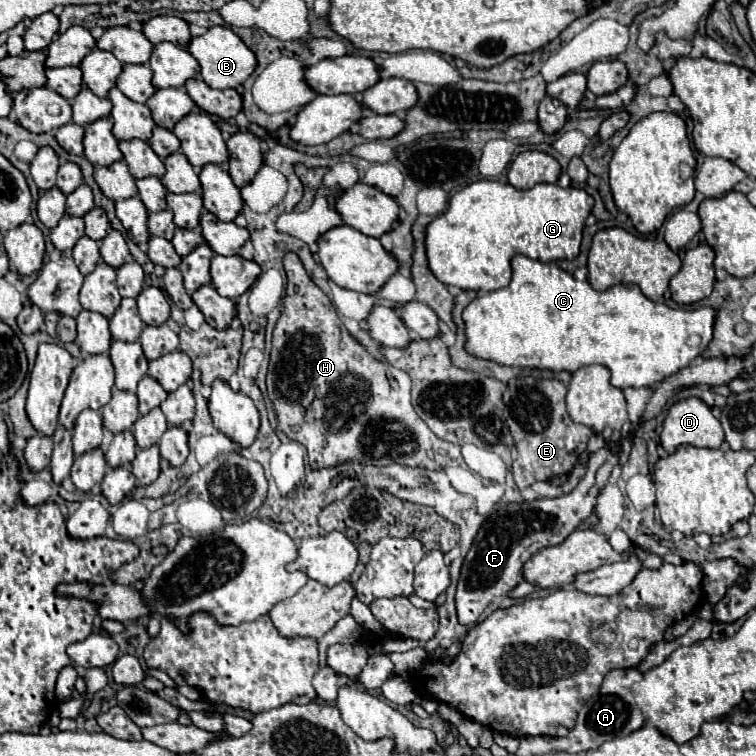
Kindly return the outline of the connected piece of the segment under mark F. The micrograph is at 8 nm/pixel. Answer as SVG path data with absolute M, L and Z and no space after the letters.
M600 448L590 456L584 478L570 494L562 494L558 498L538 498L532 502L506 504L504 508L500 508L498 512L490 514L484 520L482 528L478 530L478 536L474 538L470 552L464 558L464 566L458 582L456 610L458 610L458 620L462 624L474 624L482 614L482 610L494 598L508 594L512 588L516 588L522 582L522 568L536 552L548 546L562 544L568 538L568 534L574 532L578 524L594 512L596 496L608 482L610 472L616 464L618 464L618 456L612 454L608 448Z

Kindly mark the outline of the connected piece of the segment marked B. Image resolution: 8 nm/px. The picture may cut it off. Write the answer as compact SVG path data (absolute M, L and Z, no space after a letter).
M212 26L204 36L192 38L188 50L198 60L200 74L210 88L238 88L258 66L256 54L228 26Z

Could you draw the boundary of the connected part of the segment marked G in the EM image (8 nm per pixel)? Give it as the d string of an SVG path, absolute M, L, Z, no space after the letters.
M478 180L478 182L472 182L470 186L466 186L464 190L456 192L452 198L450 198L450 204L446 208L446 212L438 218L434 218L428 228L426 228L426 254L428 254L428 266L430 270L434 272L434 276L448 284L448 286L458 286L458 288L464 288L464 290L476 290L476 292L490 292L490 290L498 290L498 288L504 288L506 284L510 284L510 276L512 276L512 264L510 260L516 256L516 254L522 254L522 256L528 256L532 260L540 260L540 262L550 262L550 260L574 260L580 252L580 242L582 242L582 230L584 230L584 222L586 218L590 216L592 212L592 206L594 206L594 198L582 190L582 188L560 188L558 184L536 184L534 188L530 190L516 190L512 184L502 184L498 180Z

